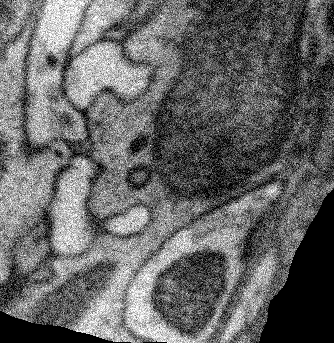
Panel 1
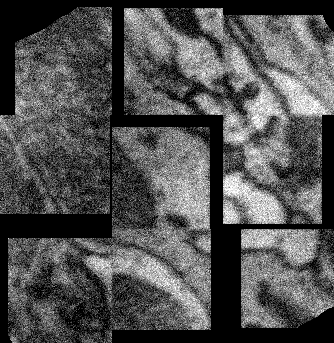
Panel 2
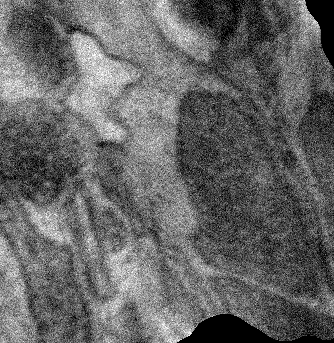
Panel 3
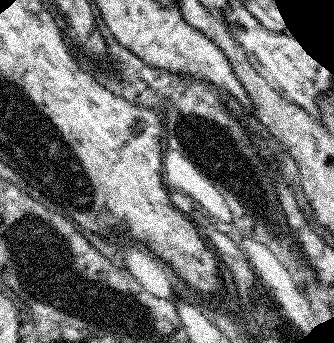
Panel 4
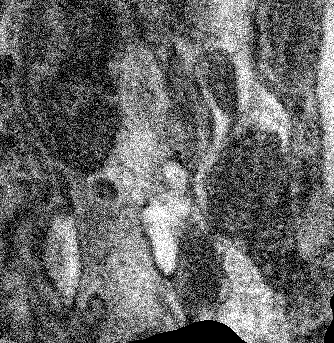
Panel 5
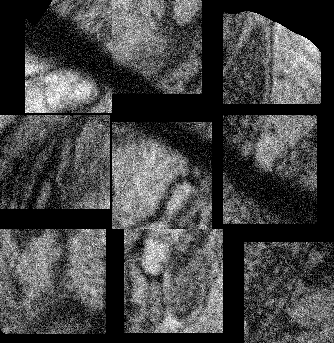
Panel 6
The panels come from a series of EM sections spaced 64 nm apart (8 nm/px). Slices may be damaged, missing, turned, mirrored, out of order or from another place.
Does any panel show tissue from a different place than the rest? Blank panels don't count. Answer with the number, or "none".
4

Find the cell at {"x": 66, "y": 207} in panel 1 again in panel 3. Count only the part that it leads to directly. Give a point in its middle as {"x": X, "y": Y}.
{"x": 100, "y": 76}

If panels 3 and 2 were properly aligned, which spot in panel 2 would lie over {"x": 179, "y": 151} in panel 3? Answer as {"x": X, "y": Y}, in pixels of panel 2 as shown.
{"x": 150, "y": 195}

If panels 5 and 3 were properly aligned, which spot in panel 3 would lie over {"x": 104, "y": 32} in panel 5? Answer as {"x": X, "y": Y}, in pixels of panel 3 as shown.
{"x": 226, "y": 235}

